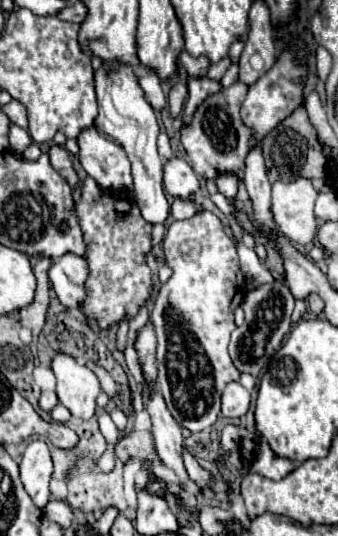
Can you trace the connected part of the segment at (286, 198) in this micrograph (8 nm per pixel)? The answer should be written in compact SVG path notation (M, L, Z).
M307 178L273 184L273 214L277 228L297 244L309 244L315 238L315 198L317 192Z

